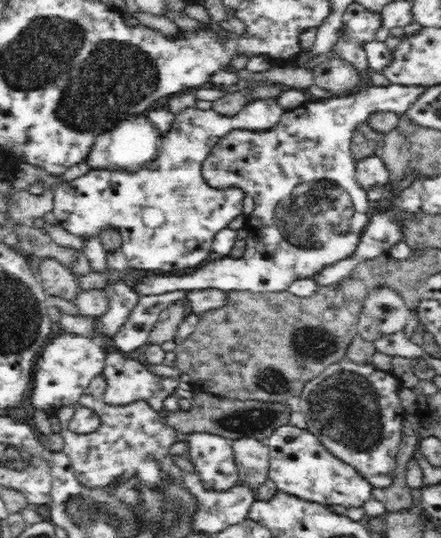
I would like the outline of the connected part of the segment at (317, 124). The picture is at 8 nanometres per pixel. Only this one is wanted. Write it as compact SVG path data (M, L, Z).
M389 84L370 86L359 93L345 97L333 96L327 99L304 103L286 110L280 122L264 133L248 129L236 129L223 136L203 162L202 174L208 185L215 187L239 186L254 200L254 213L247 216L244 228L258 242L258 250L248 248L244 258L213 257L210 262L196 269L192 274L182 276L154 274L138 280L134 291L140 296L166 294L176 290L215 289L226 292L247 291L271 294L288 291L292 282L318 277L328 266L355 257L360 240L370 221L370 204L366 189L359 183L356 174L356 158L352 153L352 136L359 124L366 123L376 111L404 113L420 96L424 86L402 86Z

